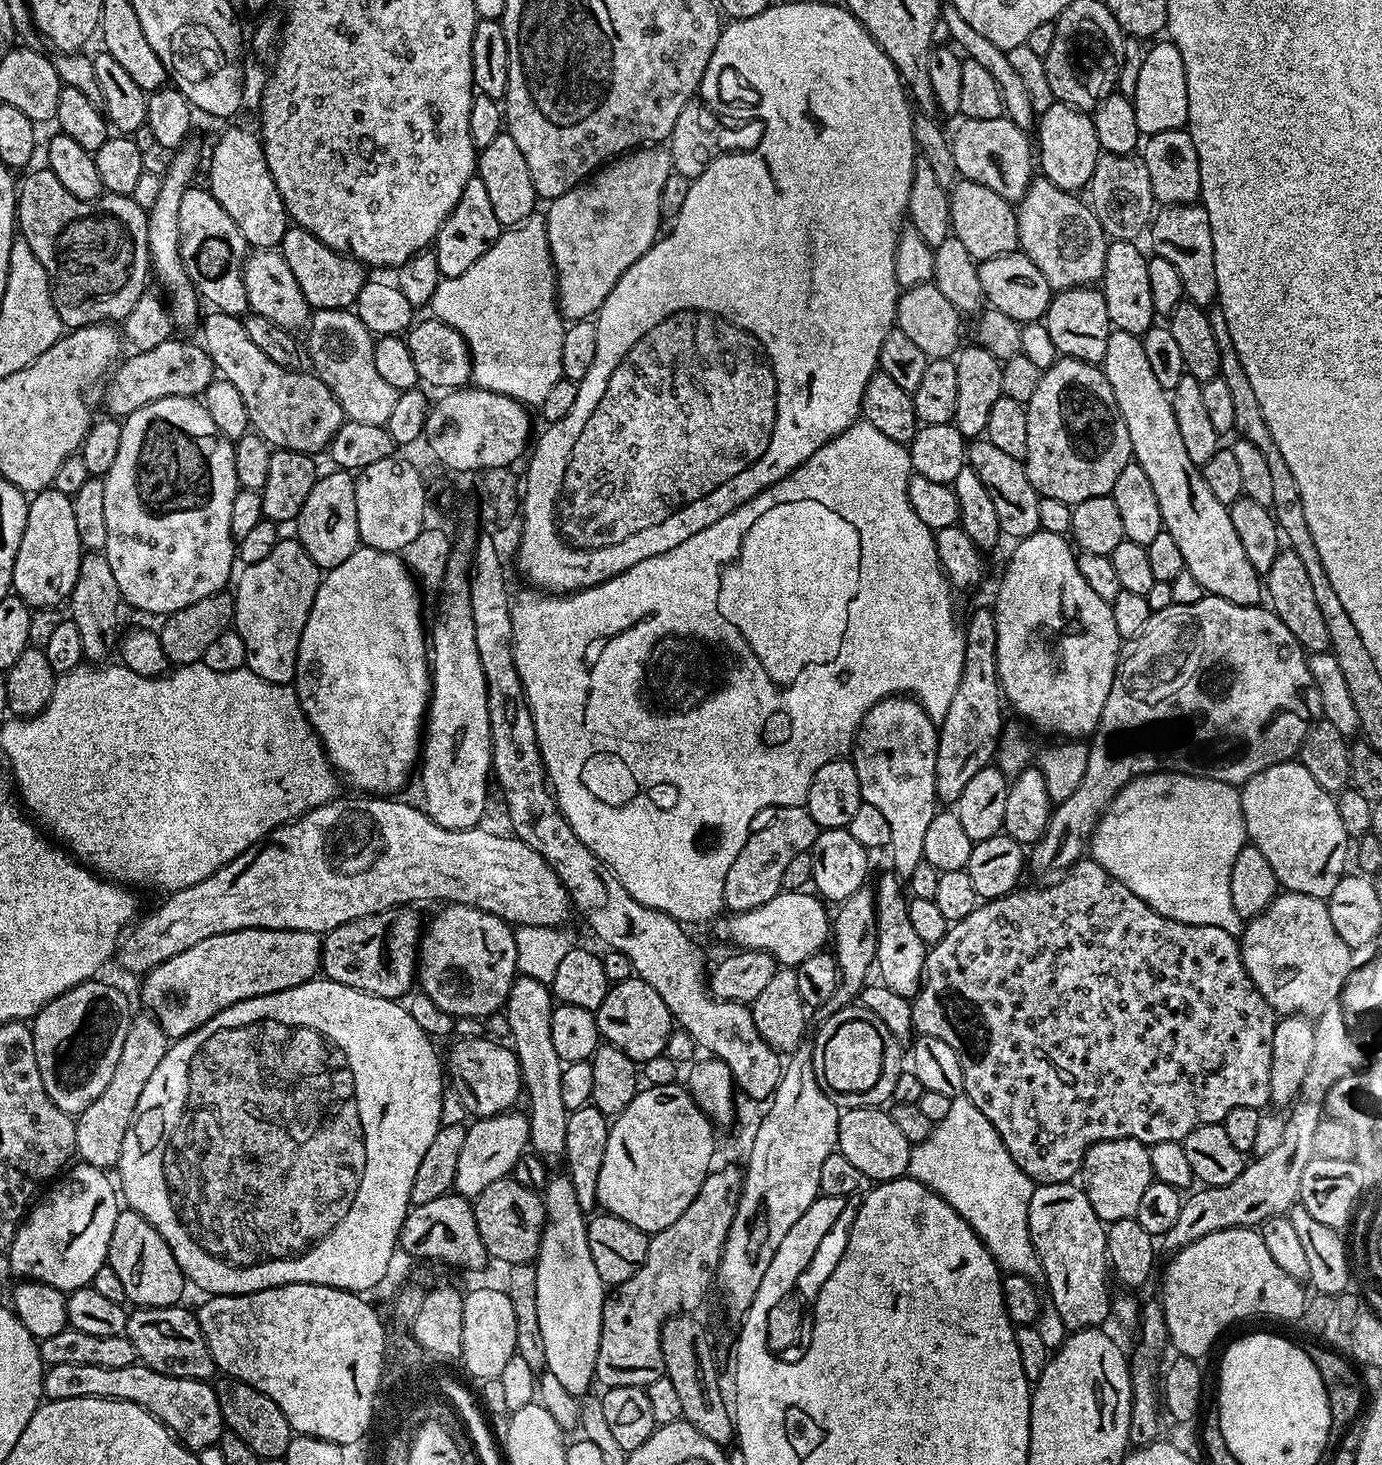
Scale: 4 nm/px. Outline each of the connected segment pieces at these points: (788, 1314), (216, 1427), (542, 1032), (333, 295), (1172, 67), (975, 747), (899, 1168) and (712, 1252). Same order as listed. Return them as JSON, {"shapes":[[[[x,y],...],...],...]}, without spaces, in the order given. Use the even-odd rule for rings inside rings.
{"shapes":[[[[832,1232],[816,1236],[816,1252],[811,1255],[812,1264],[804,1268],[804,1280],[808,1280],[808,1284],[804,1284],[804,1296],[796,1296],[796,1288],[792,1288],[792,1296],[784,1296],[784,1300],[772,1300],[772,1312],[768,1312],[772,1320],[764,1324],[764,1352],[771,1352],[782,1362],[800,1364],[800,1360],[808,1356],[808,1348],[812,1348],[816,1336],[816,1327],[812,1325],[816,1316],[812,1316],[812,1312],[816,1312],[816,1300],[820,1300],[820,1292],[824,1292],[824,1284],[832,1280],[830,1270],[834,1263],[833,1242]],[[808,1272],[812,1272],[812,1276],[808,1276]],[[812,1280],[816,1280],[816,1284],[812,1284]]],[[[142,1363],[121,1366],[118,1370],[106,1370],[106,1366],[54,1366],[44,1373],[44,1395],[48,1400],[65,1400],[66,1398],[106,1398],[107,1400],[125,1400],[142,1406],[158,1422],[167,1426],[169,1432],[186,1448],[215,1449],[220,1443],[220,1435],[225,1432],[222,1410],[218,1410],[216,1389],[207,1380],[194,1378],[174,1378],[170,1374],[158,1374]]],[[[517,975],[508,992],[506,1013],[508,1012],[508,1032],[512,1035],[511,1047],[520,1063],[522,1092],[528,1096],[528,1143],[531,1151],[545,1162],[559,1161],[566,1146],[566,1122],[568,1107],[562,1102],[562,1070],[564,1064],[554,1050],[550,1039],[550,1022],[554,997],[549,985],[538,982],[529,976]]],[[[290,226],[286,230],[278,250],[286,258],[286,266],[290,266],[291,273],[298,280],[298,286],[302,286],[302,294],[306,298],[309,309],[351,309],[355,305],[358,290],[362,290],[366,279],[366,268],[360,261],[336,252],[305,228],[295,226]]],[[[1171,42],[1156,44],[1145,51],[1142,71],[1138,74],[1138,86],[1134,86],[1134,94],[1130,97],[1141,137],[1162,134],[1166,130],[1178,130],[1187,125],[1190,99],[1187,96],[1186,78],[1182,73],[1182,56],[1178,47]]],[[[991,607],[980,608],[968,620],[968,625],[965,623],[962,628],[964,634],[964,661],[962,662],[962,676],[958,678],[958,690],[954,690],[954,698],[950,698],[950,710],[946,710],[943,720],[938,724],[938,754],[934,762],[934,786],[936,787],[937,801],[946,803],[945,805],[955,805],[956,799],[962,794],[962,790],[966,790],[970,778],[974,778],[974,774],[978,774],[980,768],[989,767],[993,763],[994,757],[998,752],[998,745],[1002,740],[1002,729],[1005,727],[1004,716],[1000,713],[1000,704],[1002,708],[1002,693],[1000,691],[1000,679],[998,678],[998,666],[996,665],[996,613]]],[[[883,1107],[846,1108],[838,1122],[836,1147],[870,1182],[899,1180],[908,1171],[913,1145],[898,1131],[892,1116]]],[[[729,1166],[709,1172],[699,1185],[694,1202],[686,1206],[684,1213],[675,1222],[670,1222],[666,1230],[649,1239],[646,1262],[640,1264],[640,1269],[630,1279],[615,1285],[607,1293],[595,1378],[595,1383],[604,1384],[605,1389],[618,1386],[647,1389],[650,1382],[663,1376],[662,1326],[672,1316],[695,1313],[708,1287],[713,1287],[726,1234],[730,1222],[734,1222],[734,1210],[738,1210],[744,1174],[739,1167]]]]}

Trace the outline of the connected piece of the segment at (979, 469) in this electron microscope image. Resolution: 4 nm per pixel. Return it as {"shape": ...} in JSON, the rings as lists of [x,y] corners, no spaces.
{"shape":[[[976,438],[967,445],[966,464],[982,478],[982,486],[990,490],[990,498],[994,498],[994,510],[998,510],[1000,530],[1005,537],[1023,538],[1040,531],[1038,522],[1038,502],[1040,493],[1034,490],[1030,478],[1024,469],[1024,461],[1018,458],[1010,458],[994,446],[987,438]]]}

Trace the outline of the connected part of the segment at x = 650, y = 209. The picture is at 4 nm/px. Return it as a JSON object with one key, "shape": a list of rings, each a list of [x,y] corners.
{"shape":[[[644,146],[627,153],[623,158],[605,163],[590,182],[577,184],[547,205],[548,245],[552,264],[556,268],[556,302],[565,321],[595,317],[610,290],[614,290],[618,278],[622,278],[622,274],[626,274],[626,270],[630,270],[630,266],[634,266],[634,262],[638,262],[638,258],[642,258],[642,254],[646,254],[646,250],[656,243],[662,232],[662,185],[672,172],[671,154],[667,147]]]}

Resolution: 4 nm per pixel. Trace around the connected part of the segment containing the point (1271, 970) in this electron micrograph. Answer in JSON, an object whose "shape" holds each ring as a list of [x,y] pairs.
{"shape":[[[1281,891],[1262,914],[1243,925],[1238,939],[1240,957],[1249,978],[1262,994],[1262,998],[1266,998],[1266,1002],[1281,1017],[1297,1015],[1319,1018],[1325,1015],[1339,1001],[1340,991],[1344,989],[1344,983],[1354,967],[1354,950],[1346,946],[1342,938],[1338,938],[1338,930],[1334,930],[1334,922],[1330,922],[1327,903],[1306,894]]]}

